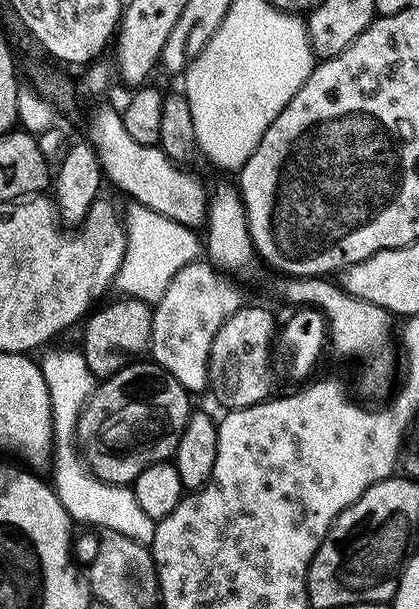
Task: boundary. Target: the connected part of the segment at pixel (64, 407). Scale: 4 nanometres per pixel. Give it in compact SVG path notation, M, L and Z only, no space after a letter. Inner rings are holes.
M51 350L41 358L39 365L48 386L49 406L52 408L51 465L54 472L51 484L62 506L74 521L82 520L85 524L94 524L100 530L118 532L146 546L152 545L155 522L143 514L132 487L104 484L85 467L76 449L78 414L97 385L97 378L89 371L84 355L75 350Z

